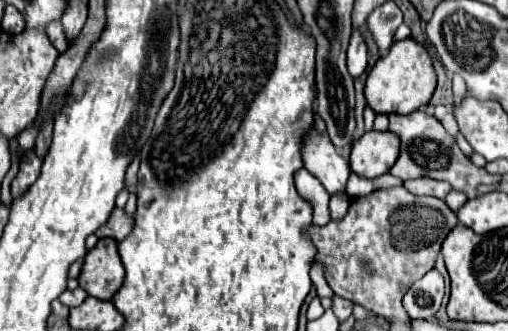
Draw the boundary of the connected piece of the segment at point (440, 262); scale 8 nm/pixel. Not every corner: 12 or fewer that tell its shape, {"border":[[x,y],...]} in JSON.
{"border":[[441,253],[435,268],[440,271],[445,282],[445,296],[442,307],[447,305],[450,296],[450,277]]}

